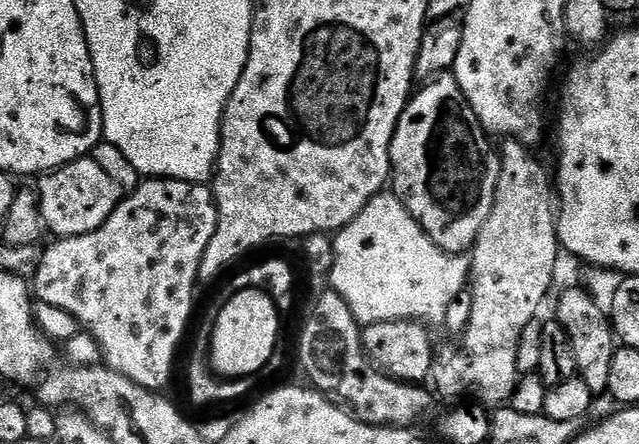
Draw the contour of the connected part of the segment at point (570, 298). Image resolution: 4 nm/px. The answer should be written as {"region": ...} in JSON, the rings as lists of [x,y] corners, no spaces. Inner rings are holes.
{"region":[[[574,286],[559,296],[556,320],[572,340],[572,348],[576,351],[577,377],[592,388],[595,396],[605,395],[608,391],[608,371],[612,368],[612,356],[616,349],[616,335],[604,306],[588,291]]]}

